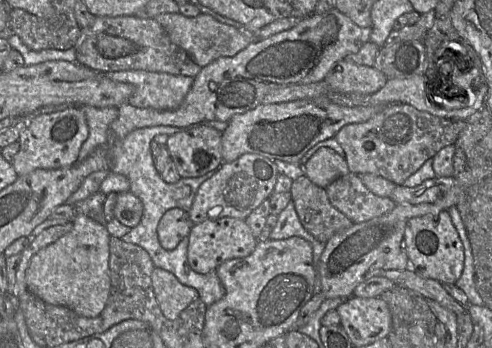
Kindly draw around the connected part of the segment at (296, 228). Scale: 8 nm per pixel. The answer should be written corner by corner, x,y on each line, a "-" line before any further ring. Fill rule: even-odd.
290,200
288,205
278,215
278,220
270,233
271,240
282,240
292,236
298,236
308,241
313,250
313,264
316,272
319,272
319,261
324,251
325,244
316,240
301,224
295,210
294,202

